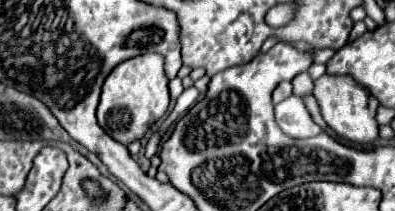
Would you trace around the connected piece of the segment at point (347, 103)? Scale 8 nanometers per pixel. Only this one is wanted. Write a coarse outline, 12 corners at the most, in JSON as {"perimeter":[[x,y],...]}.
{"perimeter":[[323,74],[313,94],[337,136],[379,138],[379,100],[351,76]]}

